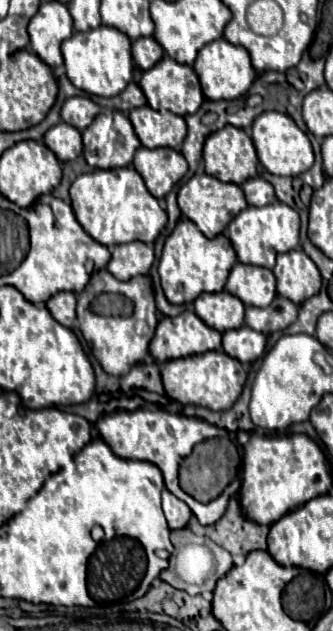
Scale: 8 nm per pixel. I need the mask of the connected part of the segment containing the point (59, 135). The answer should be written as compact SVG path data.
M60 121L46 131L44 145L56 155L58 161L72 161L82 153L82 135L76 127Z

